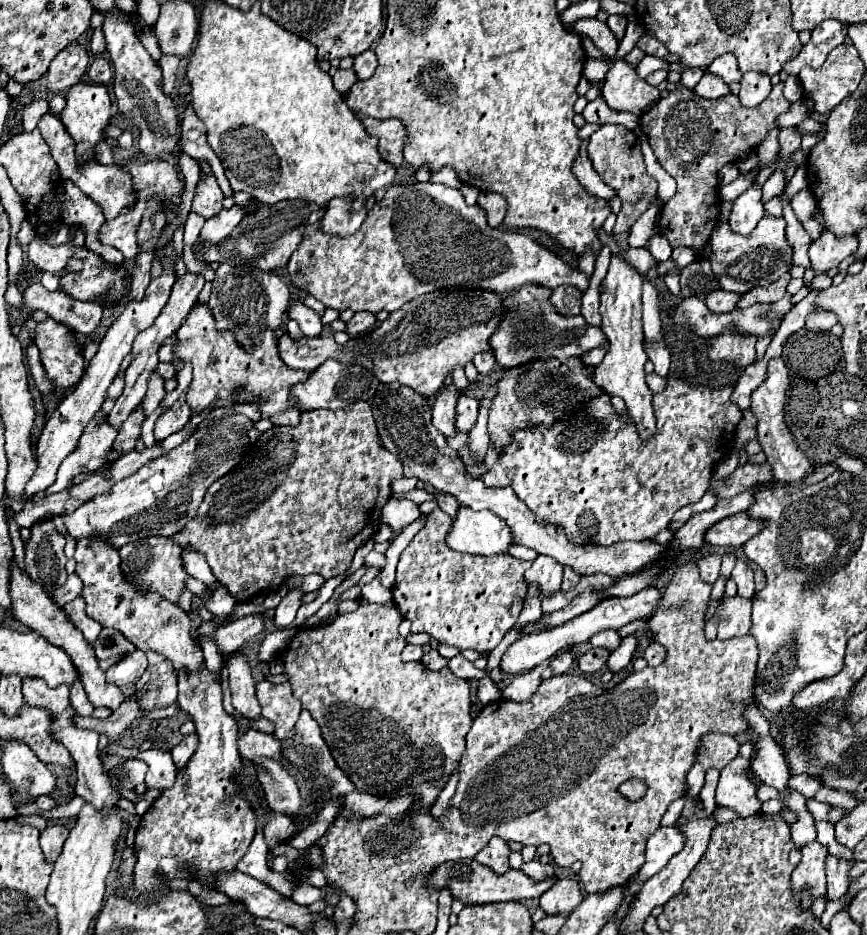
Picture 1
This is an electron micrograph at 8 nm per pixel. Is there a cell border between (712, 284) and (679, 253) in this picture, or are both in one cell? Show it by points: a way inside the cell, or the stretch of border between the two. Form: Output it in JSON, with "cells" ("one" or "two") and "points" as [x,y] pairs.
{"cells":"two","points":[[678,272],[682,268],[684,268],[684,266],[688,266],[688,264],[691,264],[699,256]]}

